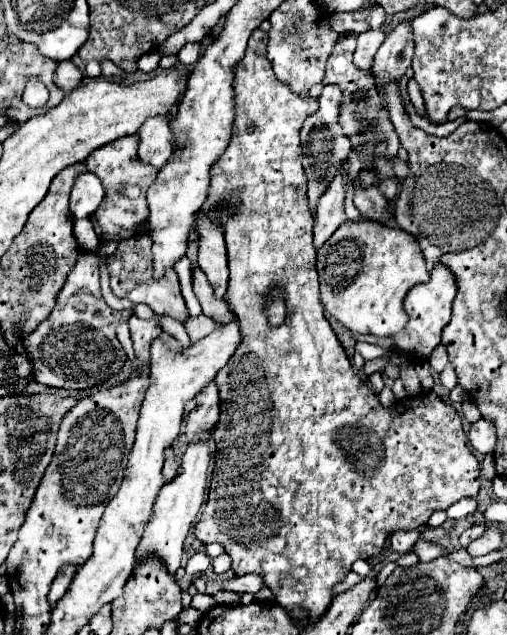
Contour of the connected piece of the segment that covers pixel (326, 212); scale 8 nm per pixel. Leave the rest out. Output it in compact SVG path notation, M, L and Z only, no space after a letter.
M345 161L335 173L335 179L327 187L327 191L319 199L317 215L315 215L315 247L321 247L337 229L341 223L347 221L343 203L345 203L345 185L347 185L347 173L345 173Z

